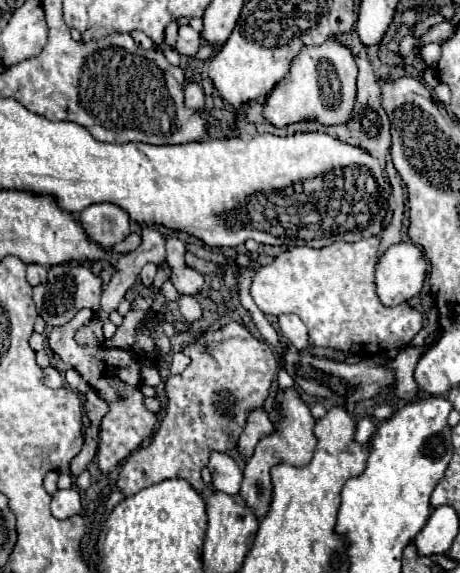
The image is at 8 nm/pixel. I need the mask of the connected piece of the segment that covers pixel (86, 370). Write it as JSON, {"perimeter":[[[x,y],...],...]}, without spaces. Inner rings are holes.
{"perimeter":[[[79,310],[75,318],[63,326],[55,326],[49,332],[49,346],[61,356],[65,364],[75,368],[83,380],[97,390],[97,394],[107,402],[109,412],[101,420],[97,464],[103,474],[115,470],[135,448],[141,446],[155,430],[157,416],[145,408],[145,396],[141,392],[141,356],[143,352],[135,348],[107,348],[107,346],[81,346],[75,342],[75,332],[89,324],[93,318],[91,310]],[[117,364],[117,366],[115,366]]]}

